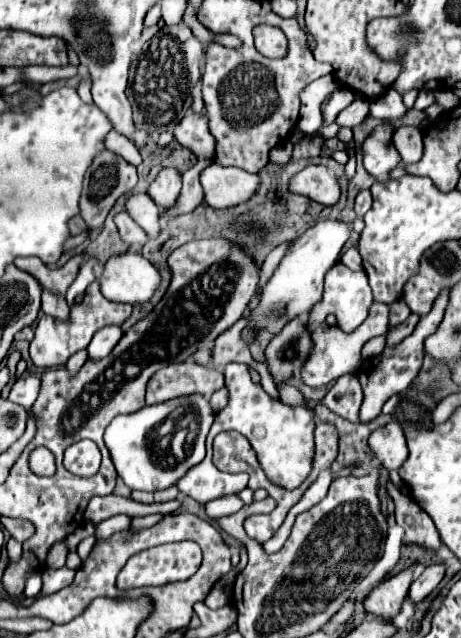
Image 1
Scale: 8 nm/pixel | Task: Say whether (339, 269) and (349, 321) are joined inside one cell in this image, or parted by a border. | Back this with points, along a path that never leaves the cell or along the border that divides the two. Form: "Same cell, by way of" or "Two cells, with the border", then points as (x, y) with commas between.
Same cell, by way of (349, 294)

